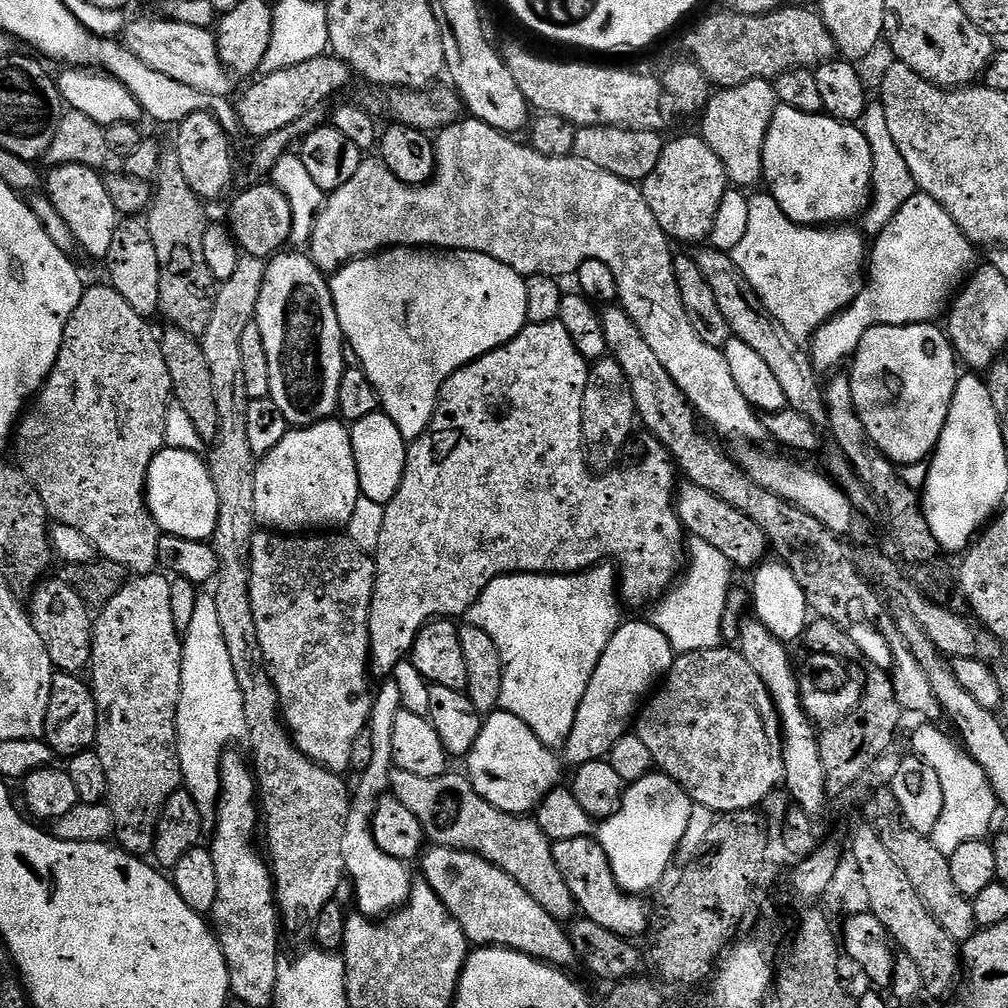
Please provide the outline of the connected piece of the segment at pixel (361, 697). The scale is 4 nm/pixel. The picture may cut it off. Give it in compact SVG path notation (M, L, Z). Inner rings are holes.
M257 530L252 536L252 545L250 546L250 606L254 612L254 626L258 628L258 646L262 650L264 660L268 663L268 673L276 687L276 693L280 699L280 714L284 718L284 726L292 734L292 741L298 746L298 750L302 750L302 754L306 754L306 758L310 758L314 762L318 762L326 770L331 772L347 773L352 767L350 762L350 750L354 746L354 738L358 738L358 734L365 732L368 726L368 719L372 713L372 697L373 693L368 692L368 680L370 681L370 661L368 659L368 623L370 622L370 602L374 594L374 582L376 581L376 562L369 553L358 550L358 546L354 546L354 542L348 539L344 534L277 534L271 530Z

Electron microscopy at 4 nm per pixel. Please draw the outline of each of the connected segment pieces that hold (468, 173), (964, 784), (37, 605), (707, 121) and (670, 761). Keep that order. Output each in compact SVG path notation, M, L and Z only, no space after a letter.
M461 118L441 128L435 137L436 173L427 184L404 184L394 178L379 159L365 159L358 170L354 170L354 178L334 190L316 213L310 237L312 260L321 272L335 274L351 260L390 248L477 252L510 266L510 270L525 278L571 277L582 262L606 262L606 266L614 270L614 278L618 278L619 307L632 319L642 338L646 338L658 362L666 366L666 374L674 378L696 416L705 425L713 424L722 435L744 440L740 442L765 439L763 419L748 405L746 398L742 398L742 390L734 383L734 374L730 374L730 366L726 366L723 351L706 346L706 342L698 338L694 326L690 326L690 318L686 318L674 278L673 245L662 226L658 226L654 214L650 214L643 191L633 181L598 170L598 166L590 166L590 162L582 162L573 155L550 158L516 140L519 139L494 130L481 120Z
M924 722L921 725L921 728L912 732L911 751L924 758L936 756L934 767L942 782L942 814L938 814L938 822L930 834L930 839L934 846L938 846L938 850L942 850L944 856L950 857L954 850L958 850L958 846L983 840L993 831L992 819L995 818L996 812L998 813L996 795L986 774L982 774L982 766L978 766L972 755L951 735L948 737L942 729L936 728L940 726L935 723Z
M45 578L37 584L34 591L30 593L26 611L32 617L34 630L38 630L38 638L42 638L46 646L46 654L50 654L53 669L80 674L83 673L83 668L85 671L92 662L94 616L87 602L78 598L78 594L63 578L52 579Z
M751 80L750 82L742 82L742 86L713 91L708 98L707 104L702 109L704 121L701 122L700 128L698 128L699 135L703 136L704 141L710 146L710 150L714 150L714 154L722 162L729 181L737 189L748 190L751 184L757 183L759 185L761 183L764 175L762 150L766 140L766 130L772 121L772 115L776 112L777 107L778 101L773 81Z
M719 646L714 649L698 650L694 653L682 653L677 655L672 662L672 668L668 675L663 677L662 683L653 691L650 699L641 707L635 721L634 734L642 738L646 750L650 750L653 765L664 775L669 776L686 794L691 798L693 805L706 808L713 814L723 814L728 812L747 812L759 809L772 795L772 788L780 788L784 779L784 759L782 758L782 746L774 742L778 736L778 717L776 707L772 704L768 691L766 690L762 678L754 674L754 670L746 658L735 647Z

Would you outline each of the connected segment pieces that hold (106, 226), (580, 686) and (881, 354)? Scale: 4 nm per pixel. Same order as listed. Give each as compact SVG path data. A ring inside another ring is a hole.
M58 164L51 171L52 173L46 176L48 200L54 204L54 210L58 210L58 214L70 228L77 249L103 261L110 250L110 241L114 238L118 223L118 213L108 193L105 177L97 169L77 164Z
M605 562L589 568L586 572L572 572L569 576L546 576L543 574L521 574L499 576L482 590L478 599L468 607L467 623L486 630L498 646L502 658L504 677L500 708L522 718L530 730L548 748L563 749L570 738L582 694L590 678L594 678L598 662L614 634L620 629L622 601L618 595L618 572L611 563Z
M923 323L912 325L878 325L876 328L870 328L868 333L862 338L862 342L858 346L856 355L850 361L850 379L852 381L852 393L854 394L854 406L858 410L858 418L862 418L862 426L866 426L866 434L872 439L872 444L878 446L878 450L882 450L882 454L886 454L886 458L890 458L892 463L897 466L903 464L916 464L919 460L927 461L932 453L936 450L936 443L940 440L942 430L946 426L946 418L950 410L950 402L954 398L954 390L958 379L958 371L956 372L956 364L958 365L958 357L952 350L952 344L948 341L947 335L943 331L936 329L935 323Z

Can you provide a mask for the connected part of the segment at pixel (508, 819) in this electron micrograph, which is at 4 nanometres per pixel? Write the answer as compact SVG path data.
M393 767L388 783L390 794L418 818L425 837L433 845L442 848L457 848L478 854L494 866L498 866L518 886L522 886L555 920L568 922L577 915L576 900L570 894L570 886L558 870L552 853L553 841L535 819L511 816L499 812L490 802L486 802L474 790L467 775L460 776L455 770L449 770L438 778L422 778L418 774L406 774L406 770Z

